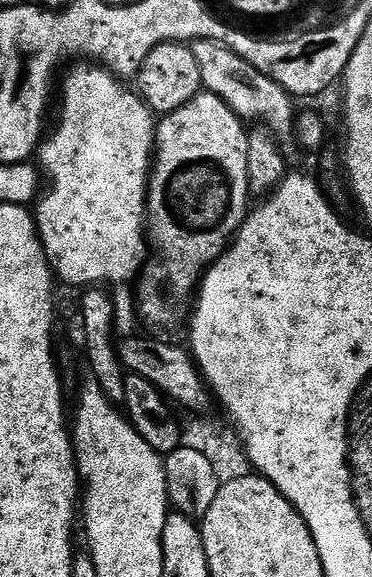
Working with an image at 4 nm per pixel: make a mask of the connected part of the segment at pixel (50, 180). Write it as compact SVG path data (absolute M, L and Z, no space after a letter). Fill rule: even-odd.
M83 66L75 68L67 77L62 77L63 105L59 108L59 121L55 129L50 129L49 135L40 143L37 149L37 164L45 177L45 187L33 205L35 229L39 232L39 241L47 255L47 263L54 275L59 276L67 284L87 284L83 286L107 286L103 284L127 284L136 279L143 271L143 265L149 259L149 244L145 239L145 225L147 223L147 182L151 178L151 165L155 155L156 117L143 102L142 96L126 88L124 81L114 72L107 71L102 66Z

